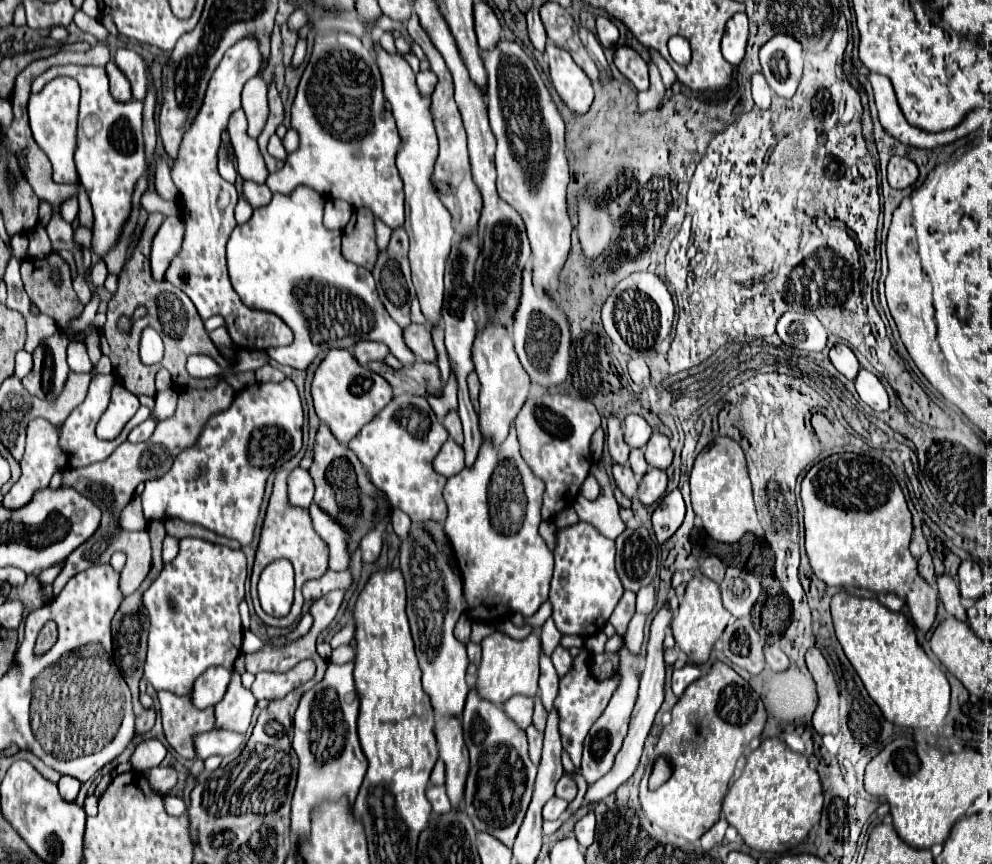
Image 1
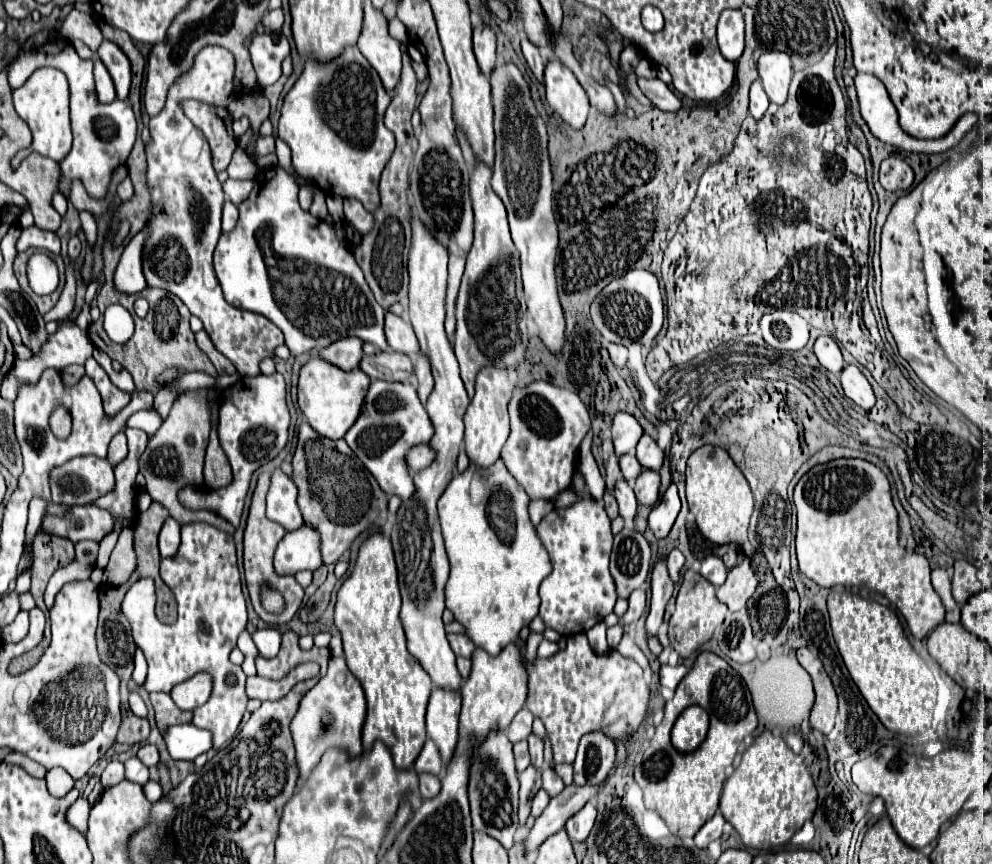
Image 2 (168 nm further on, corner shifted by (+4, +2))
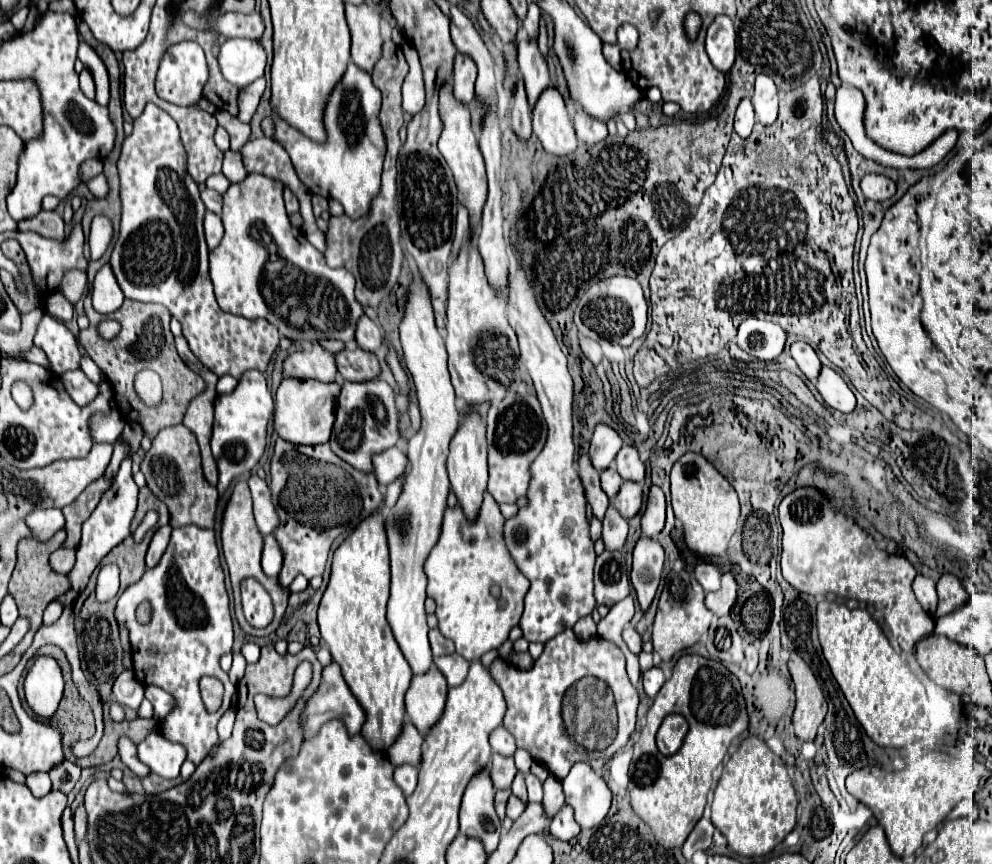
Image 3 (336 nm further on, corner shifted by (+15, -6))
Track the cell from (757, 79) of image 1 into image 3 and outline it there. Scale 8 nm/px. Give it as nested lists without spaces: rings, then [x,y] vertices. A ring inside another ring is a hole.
[[[743,98],[739,108],[737,108],[737,114],[735,114],[735,132],[741,136],[741,138],[749,138],[751,130],[753,130],[753,124],[755,124],[755,112],[753,112],[753,104],[749,98]]]

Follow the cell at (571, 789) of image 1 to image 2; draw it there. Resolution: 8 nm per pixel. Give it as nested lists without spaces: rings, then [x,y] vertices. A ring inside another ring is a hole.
[[[542,768],[542,788],[550,794],[550,796],[556,796],[558,792],[562,792],[564,790],[564,782],[562,782],[562,778],[554,772],[554,770],[550,770],[550,768]]]

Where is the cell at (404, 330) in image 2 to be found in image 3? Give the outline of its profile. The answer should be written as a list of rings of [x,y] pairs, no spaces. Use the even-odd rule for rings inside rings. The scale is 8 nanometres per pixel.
[[[361,316],[361,322],[357,322],[355,342],[363,350],[377,352],[383,346],[383,330],[381,330],[381,326],[377,322],[369,320],[367,316]]]

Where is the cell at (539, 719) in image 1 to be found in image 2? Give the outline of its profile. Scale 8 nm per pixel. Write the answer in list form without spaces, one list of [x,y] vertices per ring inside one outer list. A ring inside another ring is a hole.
[[[530,734],[528,736],[528,744],[530,744],[530,756],[532,756],[532,764],[536,766],[536,768],[540,768],[542,766],[542,752],[544,752],[544,740],[542,738],[538,738],[536,734]]]

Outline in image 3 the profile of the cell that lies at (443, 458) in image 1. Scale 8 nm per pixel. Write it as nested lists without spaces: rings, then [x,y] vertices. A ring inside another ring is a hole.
[[[393,446],[377,456],[373,456],[373,472],[377,476],[377,482],[379,484],[389,484],[393,482],[395,478],[399,478],[401,474],[407,472],[407,456],[405,452],[401,452],[399,446]]]

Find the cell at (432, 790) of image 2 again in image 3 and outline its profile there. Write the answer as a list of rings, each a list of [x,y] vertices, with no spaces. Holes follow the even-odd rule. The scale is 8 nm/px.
[[[401,764],[395,768],[395,782],[403,790],[405,796],[409,796],[417,786],[417,768],[411,764]]]

